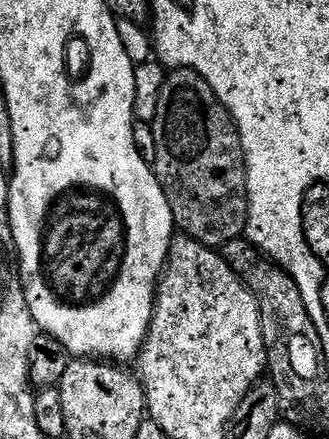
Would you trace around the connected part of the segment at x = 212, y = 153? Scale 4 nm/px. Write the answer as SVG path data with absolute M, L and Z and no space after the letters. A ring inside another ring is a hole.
M183 68L173 69L173 74L160 86L160 99L156 102L156 119L152 122L152 142L156 145L156 162L154 158L154 173L156 179L160 181L162 192L172 209L172 218L175 220L179 233L189 234L196 242L201 242L204 246L224 246L227 242L232 242L236 237L243 235L248 228L248 169L244 167L244 149L240 132L236 129L236 123L228 114L228 109L218 100L218 96L206 84L206 80L201 74L194 74L190 70Z

